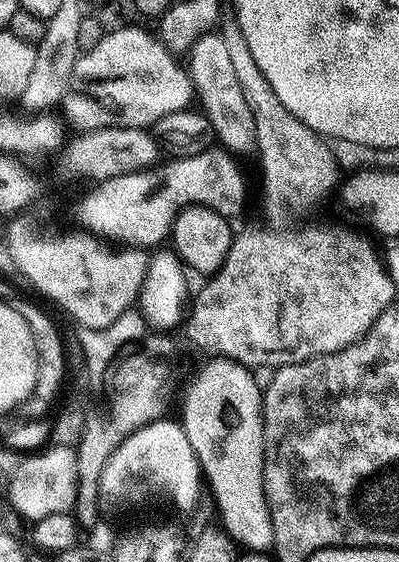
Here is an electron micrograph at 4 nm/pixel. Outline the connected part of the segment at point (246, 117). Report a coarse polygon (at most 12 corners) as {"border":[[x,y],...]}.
{"border":[[204,35],[189,73],[202,113],[236,156],[254,155],[257,124],[226,37]]}

